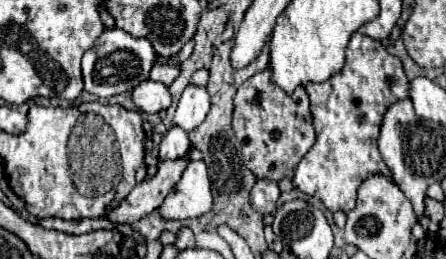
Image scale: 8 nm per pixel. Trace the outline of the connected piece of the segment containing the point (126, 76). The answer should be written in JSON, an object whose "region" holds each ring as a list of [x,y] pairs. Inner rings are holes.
{"region":[[[106,29],[82,57],[84,89],[102,99],[108,99],[124,91],[132,91],[138,83],[148,79],[154,59],[156,59],[156,51],[152,43],[148,43],[148,39],[132,37],[124,29]]]}

